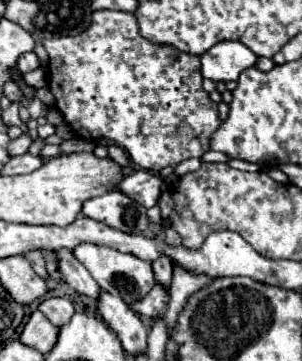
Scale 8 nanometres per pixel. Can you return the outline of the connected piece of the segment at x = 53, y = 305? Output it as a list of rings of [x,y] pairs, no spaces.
[[[62,297],[44,299],[38,309],[40,309],[40,311],[50,319],[50,323],[54,323],[56,327],[64,327],[66,323],[70,323],[72,315],[76,313],[74,303],[68,301],[68,299],[62,299]]]

